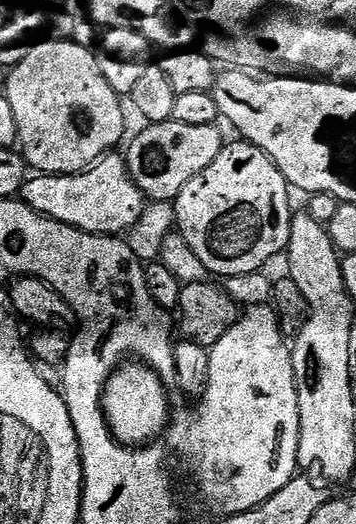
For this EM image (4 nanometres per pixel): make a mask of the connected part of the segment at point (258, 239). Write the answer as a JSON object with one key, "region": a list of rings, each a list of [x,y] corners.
{"region":[[[237,140],[223,145],[220,156],[200,172],[179,192],[173,203],[176,230],[184,236],[188,248],[196,252],[199,267],[203,271],[211,270],[214,274],[222,274],[223,279],[241,274],[256,274],[263,269],[265,262],[270,262],[279,253],[285,251],[290,239],[291,187],[286,177],[279,172],[276,164],[260,148],[248,141]]]}

